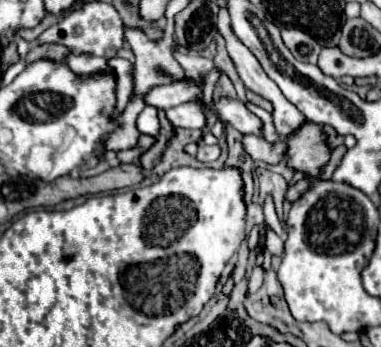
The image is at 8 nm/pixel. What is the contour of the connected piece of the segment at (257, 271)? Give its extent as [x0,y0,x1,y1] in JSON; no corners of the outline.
[249,264,263,292]

